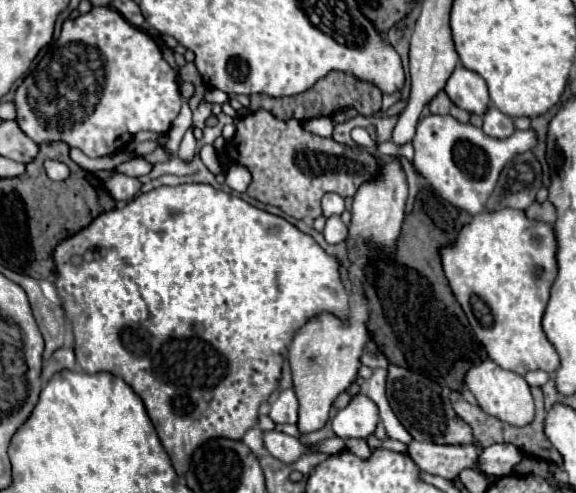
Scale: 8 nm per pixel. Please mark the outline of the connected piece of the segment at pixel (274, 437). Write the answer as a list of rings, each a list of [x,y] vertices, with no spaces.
[[[270,430],[264,434],[264,444],[266,444],[266,450],[274,458],[278,458],[286,464],[292,464],[294,460],[298,460],[302,454],[308,451],[308,448],[298,438],[276,432],[276,430]]]

